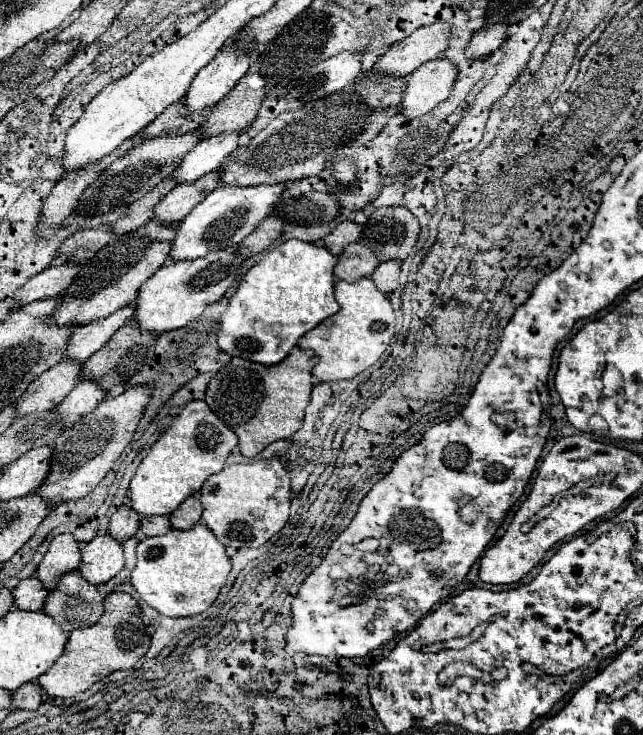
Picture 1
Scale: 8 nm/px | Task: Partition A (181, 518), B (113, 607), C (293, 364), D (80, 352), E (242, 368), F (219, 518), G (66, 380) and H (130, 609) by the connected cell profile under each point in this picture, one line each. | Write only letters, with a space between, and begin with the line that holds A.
A
B H
C E
D
F
G

